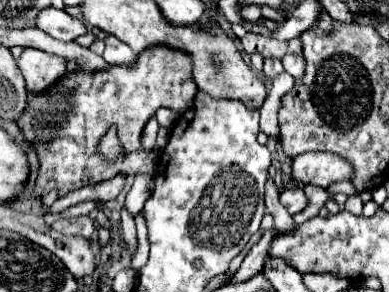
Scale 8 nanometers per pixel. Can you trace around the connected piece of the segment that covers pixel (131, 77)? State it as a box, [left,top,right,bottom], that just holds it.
[17,47,197,197]

